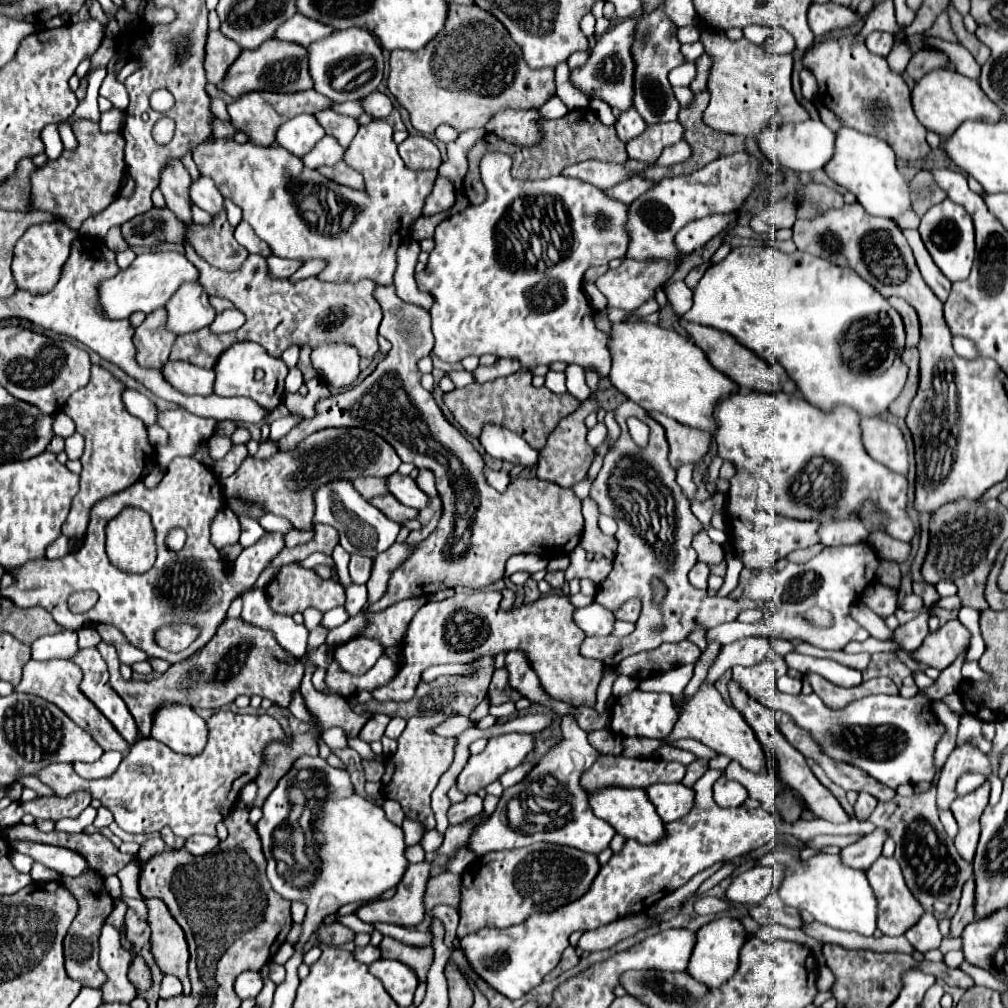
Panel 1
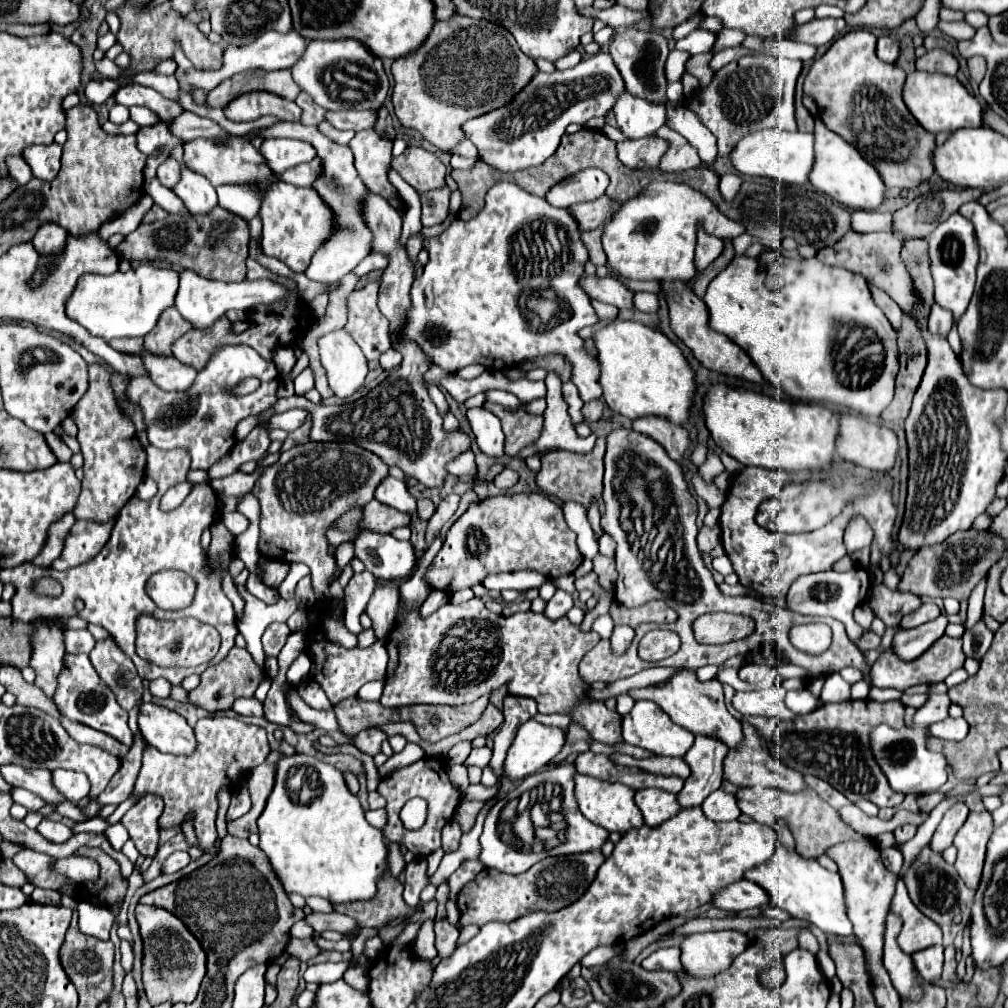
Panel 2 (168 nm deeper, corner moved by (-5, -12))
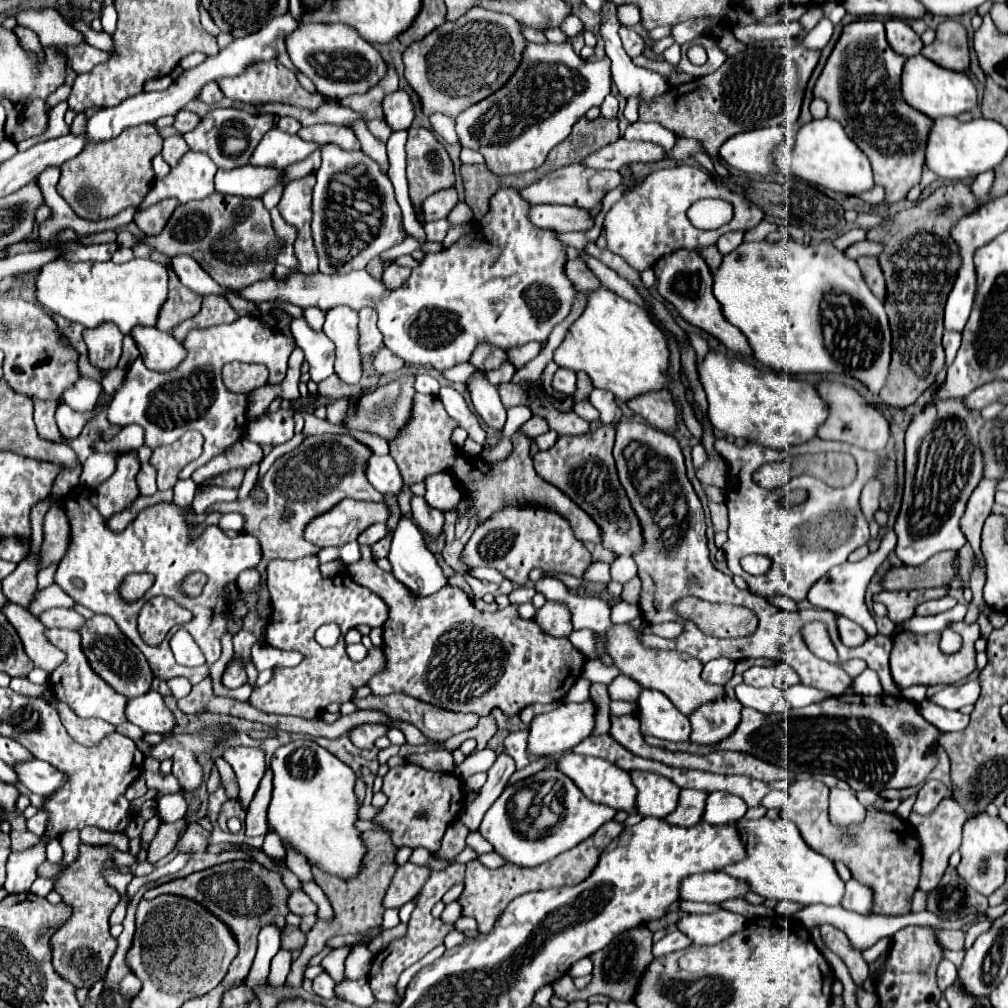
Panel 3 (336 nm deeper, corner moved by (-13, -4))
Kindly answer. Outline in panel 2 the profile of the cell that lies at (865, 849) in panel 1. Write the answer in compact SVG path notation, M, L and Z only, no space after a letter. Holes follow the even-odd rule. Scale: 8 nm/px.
M902 824L902 826L898 826L898 828L894 830L896 842L898 842L898 844L902 844L902 842L910 840L910 838L916 834L916 830L918 830L918 826L914 826L914 824Z

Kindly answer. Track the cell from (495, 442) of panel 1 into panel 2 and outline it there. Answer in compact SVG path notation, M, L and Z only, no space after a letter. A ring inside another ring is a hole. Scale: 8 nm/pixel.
M482 406L470 408L466 416L480 450L492 458L504 458L504 432L500 428L500 420Z

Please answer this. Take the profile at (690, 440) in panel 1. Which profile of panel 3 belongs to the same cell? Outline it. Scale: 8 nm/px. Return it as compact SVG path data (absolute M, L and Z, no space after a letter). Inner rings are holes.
M650 392L642 398L632 398L628 406L658 430L676 432L678 428L678 404L670 392Z

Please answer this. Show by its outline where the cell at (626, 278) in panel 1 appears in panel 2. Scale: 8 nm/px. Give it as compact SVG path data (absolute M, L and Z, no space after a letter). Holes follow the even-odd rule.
M582 274L580 278L580 286L582 290L592 298L592 300L598 300L598 302L604 302L604 304L610 304L610 306L616 306L618 310L632 310L634 304L632 304L632 292L628 288L624 288L618 280L606 276L606 278L598 278L596 274L590 276L590 274Z

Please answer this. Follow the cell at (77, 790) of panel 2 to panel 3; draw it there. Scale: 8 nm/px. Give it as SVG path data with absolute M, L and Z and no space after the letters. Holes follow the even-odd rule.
M32 760L26 762L22 766L14 768L20 782L34 794L42 794L42 796L50 796L54 794L58 788L62 788L68 782L68 776L62 774L62 770L54 768L48 762L42 760Z

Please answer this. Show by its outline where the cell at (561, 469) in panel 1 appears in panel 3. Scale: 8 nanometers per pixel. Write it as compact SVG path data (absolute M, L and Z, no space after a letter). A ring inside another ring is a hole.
M600 426L594 432L582 436L560 436L558 442L534 456L536 472L556 488L560 488L566 496L570 496L582 510L586 510L598 526L602 526L602 546L620 554L632 556L634 550L642 548L642 534L638 518L634 516L626 492L622 490L616 466L612 458L614 446L614 426Z

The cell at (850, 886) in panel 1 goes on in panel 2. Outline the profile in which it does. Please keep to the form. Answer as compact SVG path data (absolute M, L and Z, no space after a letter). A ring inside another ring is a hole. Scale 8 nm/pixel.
M778 840L774 856L770 860L766 860L764 864L748 870L744 878L758 884L760 888L764 888L770 898L770 906L788 910L792 914L792 918L808 920L814 926L818 926L822 932L834 932L840 936L852 934L852 926L846 916L840 874L828 872L816 860L802 858L800 854L788 850L780 840Z

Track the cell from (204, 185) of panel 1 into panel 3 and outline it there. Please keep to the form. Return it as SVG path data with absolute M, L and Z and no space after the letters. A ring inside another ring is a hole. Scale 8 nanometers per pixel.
M192 152L182 156L182 162L178 162L176 168L170 170L170 174L164 180L156 180L146 198L142 200L140 208L148 208L164 198L176 198L182 204L192 200L204 200L210 194L214 194L214 176L218 168L206 154Z

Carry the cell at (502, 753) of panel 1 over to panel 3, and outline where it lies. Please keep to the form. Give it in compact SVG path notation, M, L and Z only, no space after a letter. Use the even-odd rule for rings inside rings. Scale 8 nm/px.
M592 700L584 704L560 704L558 708L546 714L538 714L532 720L530 730L528 730L528 752L534 756L560 756L572 750L578 742L590 736L594 728L594 714L596 714L596 708Z

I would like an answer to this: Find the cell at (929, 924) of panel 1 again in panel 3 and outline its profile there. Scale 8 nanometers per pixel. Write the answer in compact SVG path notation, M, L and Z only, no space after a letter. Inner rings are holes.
M942 958L940 964L938 964L938 986L940 990L946 990L946 986L950 986L950 982L954 982L956 974L958 974L958 968L948 960L948 958Z

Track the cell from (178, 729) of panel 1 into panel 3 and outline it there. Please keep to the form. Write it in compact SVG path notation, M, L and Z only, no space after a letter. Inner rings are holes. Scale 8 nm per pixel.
M154 690L146 692L144 696L132 698L126 706L126 716L144 732L156 732L162 736L170 734L176 726L174 714L164 704L164 698Z

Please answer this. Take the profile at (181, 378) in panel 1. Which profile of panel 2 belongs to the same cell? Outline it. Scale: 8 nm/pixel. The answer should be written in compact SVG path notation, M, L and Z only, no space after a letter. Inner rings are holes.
M142 350L140 356L150 380L162 390L188 390L196 378L196 370L180 364L174 356L158 356L148 350Z

